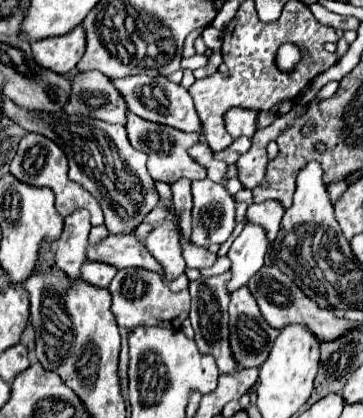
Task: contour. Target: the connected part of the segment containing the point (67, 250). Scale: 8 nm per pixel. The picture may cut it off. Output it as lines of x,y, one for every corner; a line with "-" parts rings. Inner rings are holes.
74,211
64,219
64,233
54,245
54,263
66,273
70,281
76,281
84,263
84,251
88,247
90,219
86,211

